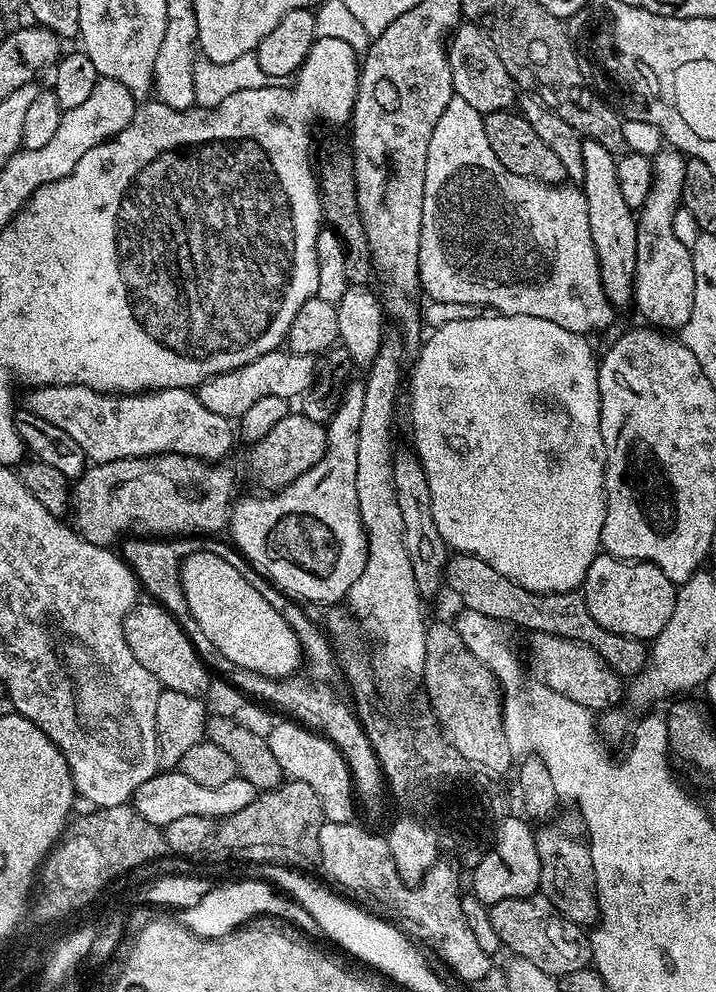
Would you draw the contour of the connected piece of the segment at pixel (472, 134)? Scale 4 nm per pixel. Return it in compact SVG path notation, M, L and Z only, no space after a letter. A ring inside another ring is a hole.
M453 95L446 110L442 110L426 154L420 288L440 304L489 304L489 309L506 316L546 318L546 322L558 322L558 326L581 334L610 327L614 315L602 290L583 191L576 186L543 184L510 174L490 150L484 116L458 95Z

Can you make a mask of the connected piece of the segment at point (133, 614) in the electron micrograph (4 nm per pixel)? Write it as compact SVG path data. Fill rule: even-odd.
M156 602L137 603L124 619L124 637L134 650L134 658L154 674L154 678L167 691L185 692L191 696L200 696L208 688L209 669L200 655L188 641L188 635L178 626L178 622Z

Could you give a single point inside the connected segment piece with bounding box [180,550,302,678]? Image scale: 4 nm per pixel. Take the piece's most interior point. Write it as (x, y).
(232, 613)

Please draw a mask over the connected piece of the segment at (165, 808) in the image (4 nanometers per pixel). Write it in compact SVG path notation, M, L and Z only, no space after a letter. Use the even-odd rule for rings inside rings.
M160 770L149 780L142 782L142 786L138 786L130 804L142 818L146 818L146 821L165 826L189 814L209 818L238 814L238 810L243 810L244 807L250 806L250 802L254 802L257 794L256 788L239 774L230 778L230 782L225 782L223 786L202 786L199 782L186 778L186 774L178 770Z

